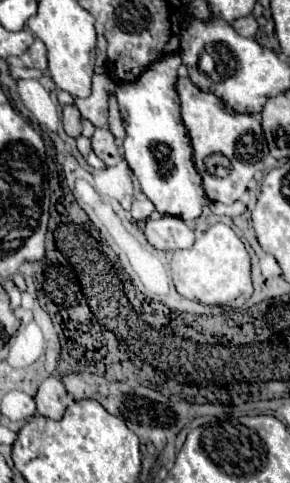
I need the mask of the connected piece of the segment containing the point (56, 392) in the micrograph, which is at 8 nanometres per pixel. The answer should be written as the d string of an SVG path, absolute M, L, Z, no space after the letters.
M56 376L46 378L40 384L38 394L34 396L38 414L46 416L46 418L52 418L52 420L60 420L64 416L64 410L66 410L62 398L66 398L66 390L64 390L62 382Z

